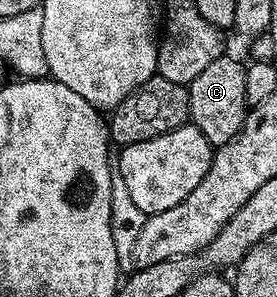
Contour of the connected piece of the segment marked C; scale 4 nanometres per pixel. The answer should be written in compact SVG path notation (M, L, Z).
M229 57L215 60L215 64L211 64L200 76L195 76L195 80L191 80L187 87L192 125L203 132L205 139L214 148L227 144L242 130L245 116L251 109L245 87L246 67Z

